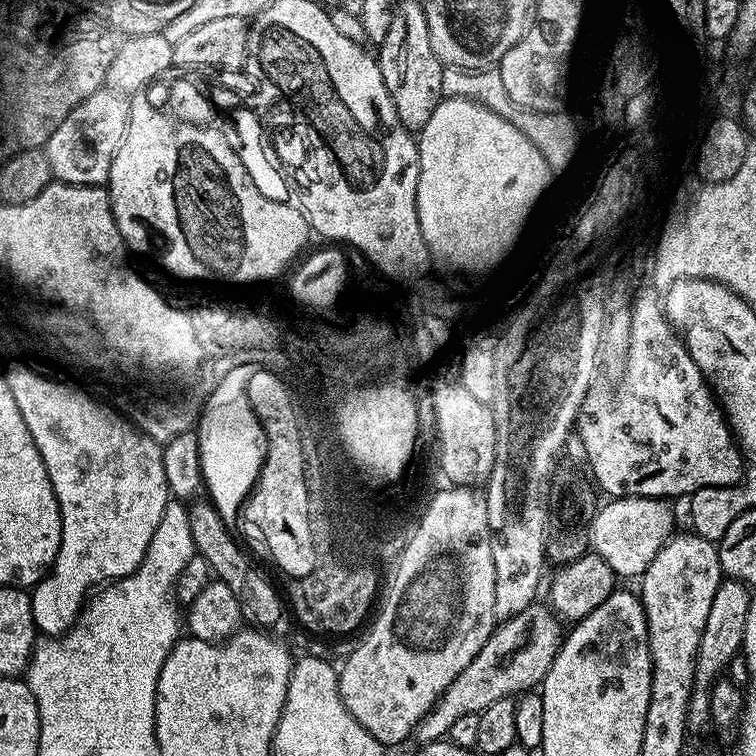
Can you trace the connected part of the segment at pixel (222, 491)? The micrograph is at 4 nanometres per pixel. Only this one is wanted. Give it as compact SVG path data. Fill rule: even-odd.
M240 364L237 368L230 369L224 377L219 377L215 393L203 413L202 427L199 429L201 432L198 451L203 472L203 487L212 495L212 504L217 508L213 509L225 522L232 522L235 516L237 519L241 515L246 501L255 489L256 481L260 479L260 469L264 466L264 432L254 410L248 405L247 395L242 394L248 387L248 377L253 371L253 365Z

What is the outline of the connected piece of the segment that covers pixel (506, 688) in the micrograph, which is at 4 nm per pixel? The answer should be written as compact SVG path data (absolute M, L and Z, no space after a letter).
M547 615L534 617L528 633L509 652L495 652L495 647L492 646L485 648L464 676L436 701L436 707L425 716L416 730L415 739L420 739L421 745L445 739L458 718L485 712L490 706L494 706L494 702L519 697L543 685L566 640L566 632L560 629L561 621L555 615Z

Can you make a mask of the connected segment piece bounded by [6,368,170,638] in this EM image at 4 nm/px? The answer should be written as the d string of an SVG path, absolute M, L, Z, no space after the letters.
M21 369L6 377L8 394L14 400L14 406L18 408L40 461L48 472L48 481L52 484L52 493L60 508L58 554L48 575L31 589L32 617L37 633L48 638L60 638L79 620L91 588L96 590L113 582L124 582L135 575L144 561L154 532L166 519L167 512L164 511L170 504L170 497L161 457L151 452L149 441L138 434L136 428L129 426L123 419L115 420L107 416L94 401L78 396L60 384L54 384L50 381L53 379L40 378L39 373Z

